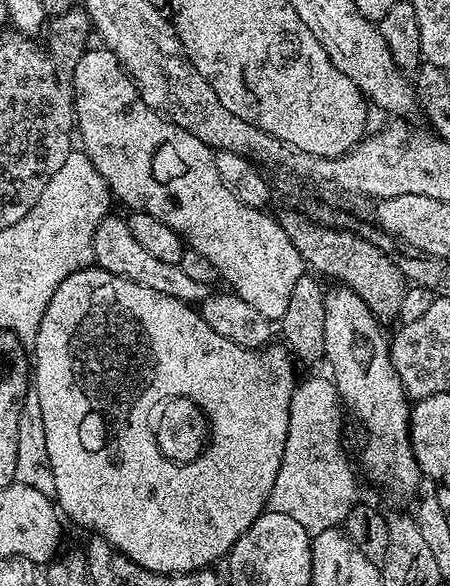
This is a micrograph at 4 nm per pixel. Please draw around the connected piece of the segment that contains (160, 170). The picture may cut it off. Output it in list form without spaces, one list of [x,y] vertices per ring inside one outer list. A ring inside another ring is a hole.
[[[104,47],[96,48],[86,48],[84,50],[86,53],[74,63],[71,92],[75,98],[75,129],[79,134],[80,148],[91,159],[95,171],[99,171],[103,175],[103,179],[109,185],[110,194],[116,200],[118,197],[126,205],[126,210],[155,215],[155,219],[167,223],[167,227],[171,227],[171,231],[175,231],[188,248],[199,251],[199,255],[204,255],[215,266],[218,278],[222,282],[226,281],[229,284],[226,286],[236,293],[239,299],[243,299],[243,303],[251,303],[251,307],[255,307],[255,311],[259,311],[259,315],[263,315],[269,321],[280,322],[283,311],[287,311],[287,303],[291,300],[291,290],[295,287],[296,281],[300,277],[306,276],[307,273],[305,260],[301,258],[299,251],[295,251],[295,243],[291,243],[291,239],[287,239],[287,231],[283,231],[283,227],[277,221],[276,216],[247,207],[247,203],[239,203],[239,199],[235,199],[235,195],[231,195],[231,191],[227,191],[227,187],[223,187],[223,179],[219,179],[219,171],[215,171],[214,150],[209,149],[207,143],[195,139],[195,135],[191,135],[191,131],[183,131],[183,127],[171,123],[164,115],[156,113],[151,107],[147,107],[147,103],[143,103],[135,83],[129,78],[128,71],[119,63],[119,59],[115,59],[113,52]]]

